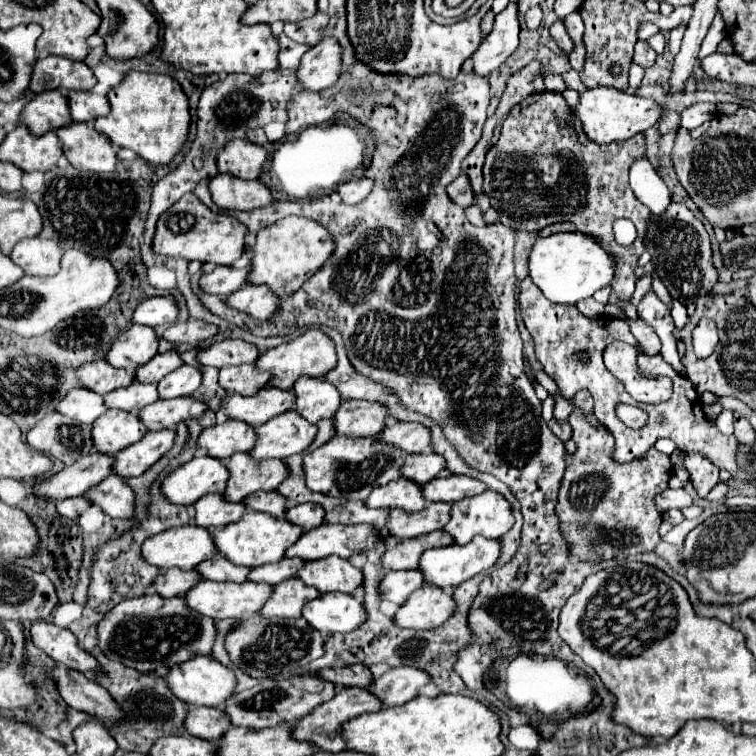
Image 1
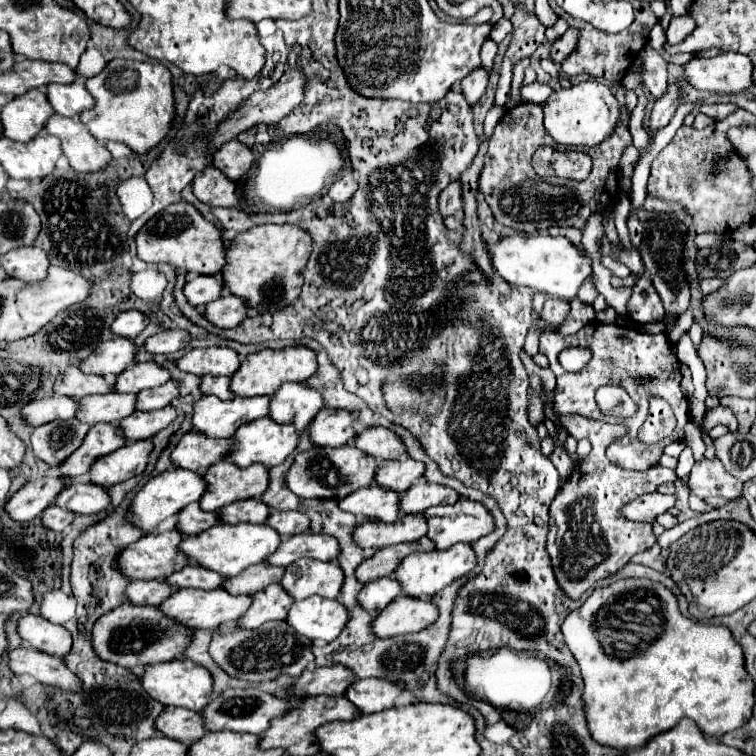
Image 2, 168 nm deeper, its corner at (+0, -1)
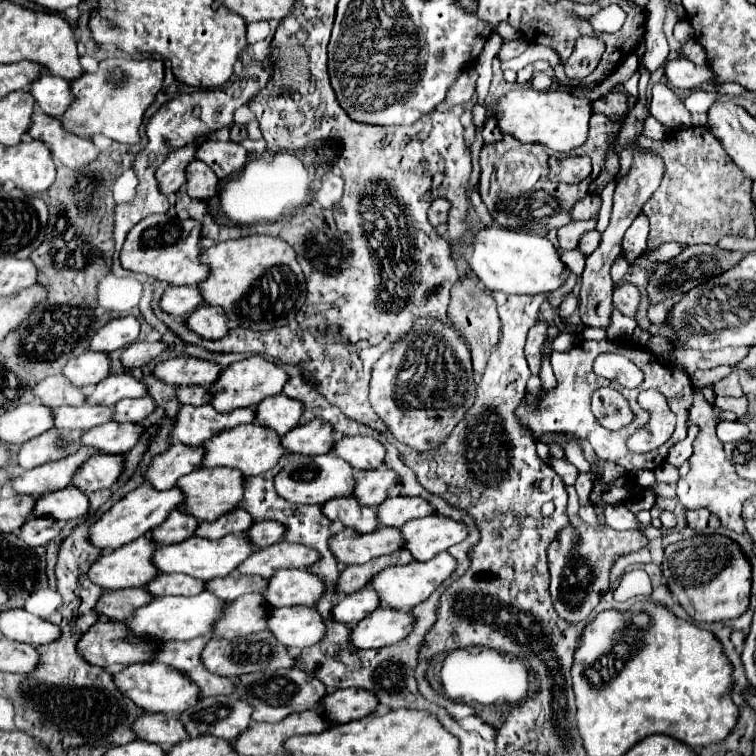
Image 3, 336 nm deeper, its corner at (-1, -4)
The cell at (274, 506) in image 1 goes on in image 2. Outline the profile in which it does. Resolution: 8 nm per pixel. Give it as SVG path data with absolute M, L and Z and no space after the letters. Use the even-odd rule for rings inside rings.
M239 500L235 504L229 504L217 512L219 522L225 524L239 524L239 522L249 522L249 524L265 524L269 518L271 510L261 504L261 500Z

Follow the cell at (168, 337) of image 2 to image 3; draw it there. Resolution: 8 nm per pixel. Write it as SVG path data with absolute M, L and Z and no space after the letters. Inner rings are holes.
M136 341L130 347L126 347L126 351L122 353L122 363L128 367L144 367L166 349L168 349L168 345L162 341L156 341L154 345L144 343L144 341Z

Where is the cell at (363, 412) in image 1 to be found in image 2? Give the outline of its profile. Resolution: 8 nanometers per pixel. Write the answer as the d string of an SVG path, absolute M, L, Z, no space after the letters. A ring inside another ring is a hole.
M323 408L307 428L311 444L329 448L351 444L355 438L355 430L351 428L353 420L355 416L351 412Z

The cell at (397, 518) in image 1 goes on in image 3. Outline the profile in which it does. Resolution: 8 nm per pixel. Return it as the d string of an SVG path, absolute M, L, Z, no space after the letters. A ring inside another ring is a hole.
M380 527L372 533L342 529L330 539L330 551L338 559L338 563L346 563L346 565L368 563L370 559L394 553L404 545L406 541L402 539L400 529L396 527Z

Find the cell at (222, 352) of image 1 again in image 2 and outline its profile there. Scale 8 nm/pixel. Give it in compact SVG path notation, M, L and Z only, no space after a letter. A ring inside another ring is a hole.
M195 348L175 360L177 368L195 376L231 376L241 366L239 354L231 348Z

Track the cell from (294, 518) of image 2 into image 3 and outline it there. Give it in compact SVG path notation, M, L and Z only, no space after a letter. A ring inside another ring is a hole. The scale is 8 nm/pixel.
M256 521L248 529L248 533L250 533L250 539L254 539L254 545L258 549L264 549L282 541L286 535L286 527L278 521Z

